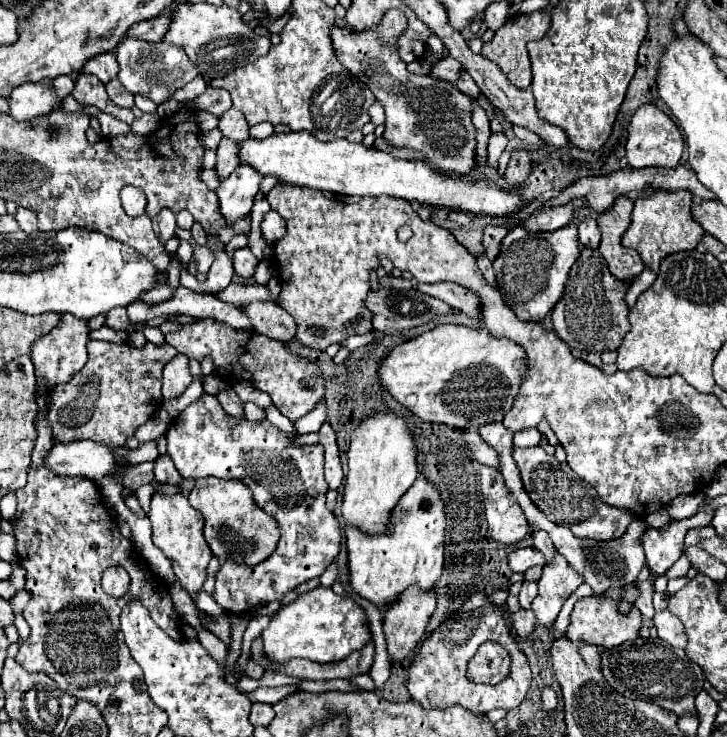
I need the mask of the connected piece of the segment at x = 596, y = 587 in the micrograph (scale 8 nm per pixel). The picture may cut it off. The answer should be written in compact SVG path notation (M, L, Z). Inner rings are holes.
M501 422L482 425L479 427L479 434L484 437L491 447L494 447L498 451L498 457L500 462L500 473L504 475L504 481L506 481L506 487L510 489L510 493L516 497L516 501L520 503L524 515L528 521L532 521L538 529L546 531L550 535L550 539L554 541L556 549L566 557L566 561L584 577L584 581L592 587L592 591L596 595L602 595L606 593L610 587L626 587L630 583L636 581L640 569L646 565L646 557L644 557L644 551L642 551L642 543L640 543L640 537L642 537L642 531L648 529L648 525L640 519L634 519L628 527L628 531L620 537L620 539L614 539L614 541L582 541L582 539L576 539L570 529L566 527L560 527L560 525L554 525L552 521L548 521L536 507L534 503L530 501L530 497L526 495L526 491L522 489L522 481L520 481L520 473L516 469L516 463L512 457L513 451L513 433L507 430Z

